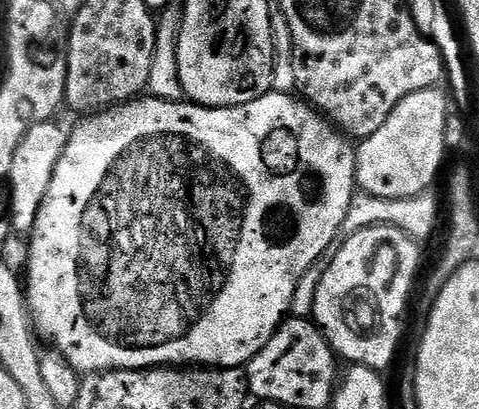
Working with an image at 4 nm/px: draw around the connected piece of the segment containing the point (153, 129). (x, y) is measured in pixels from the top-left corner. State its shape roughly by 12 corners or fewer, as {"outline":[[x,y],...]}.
{"outline":[[289,93],[80,120],[28,236],[79,373],[244,368],[357,185]]}

